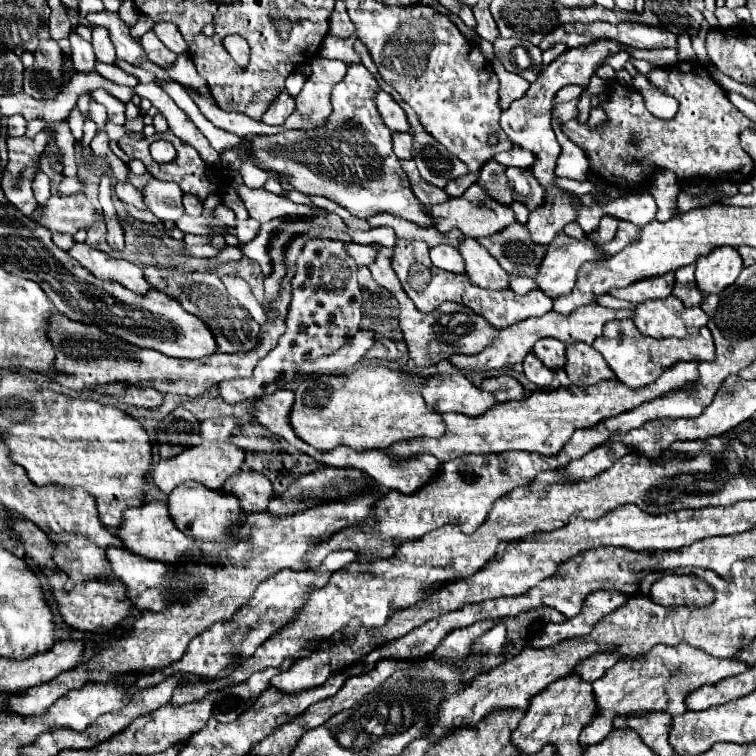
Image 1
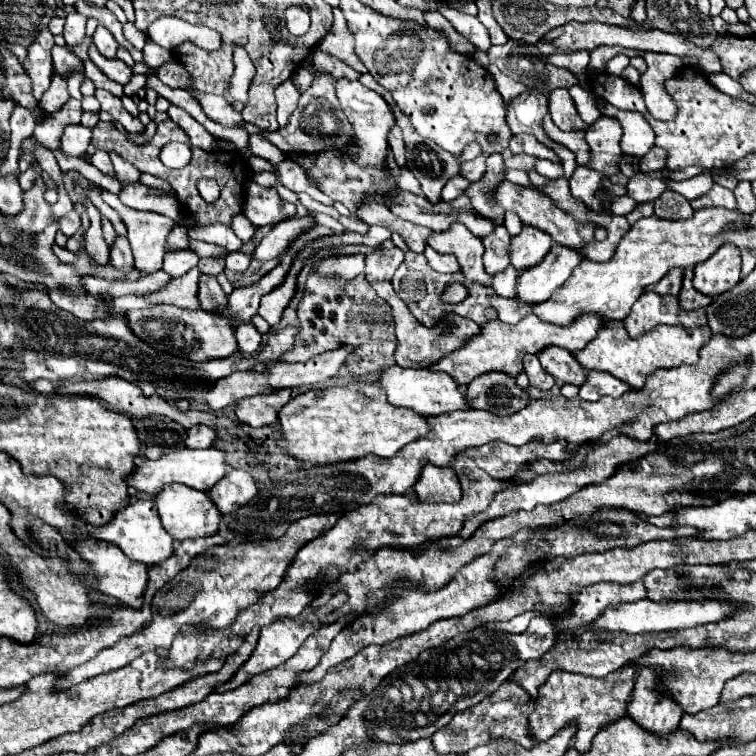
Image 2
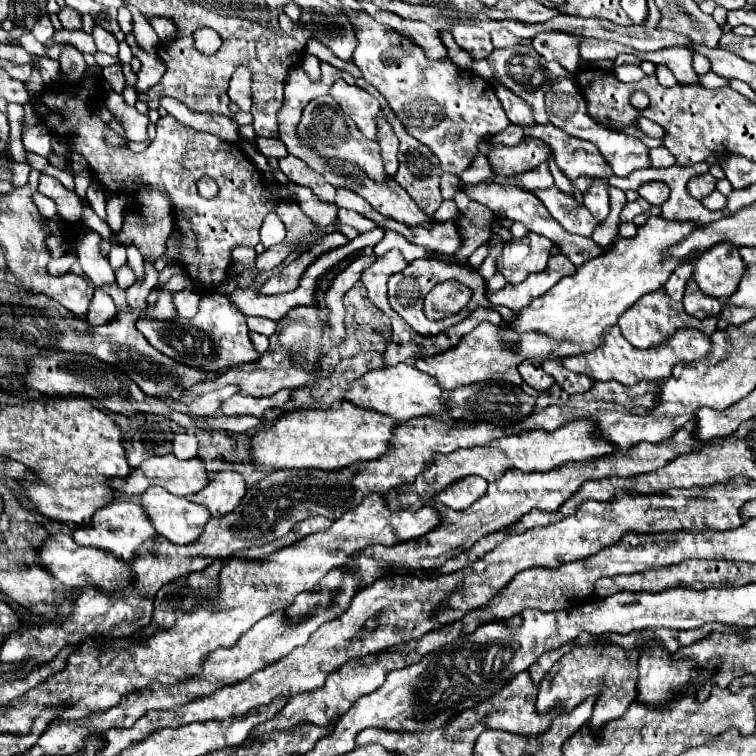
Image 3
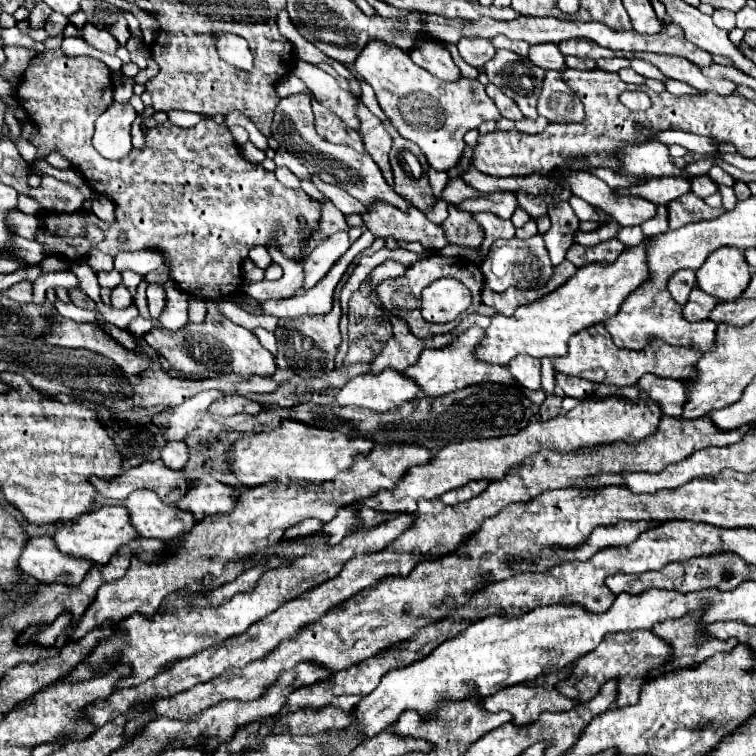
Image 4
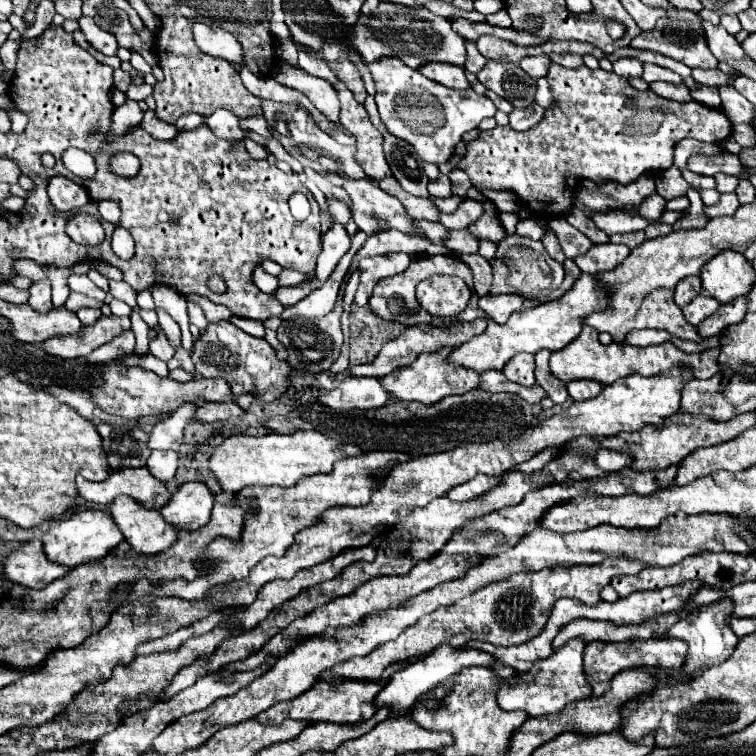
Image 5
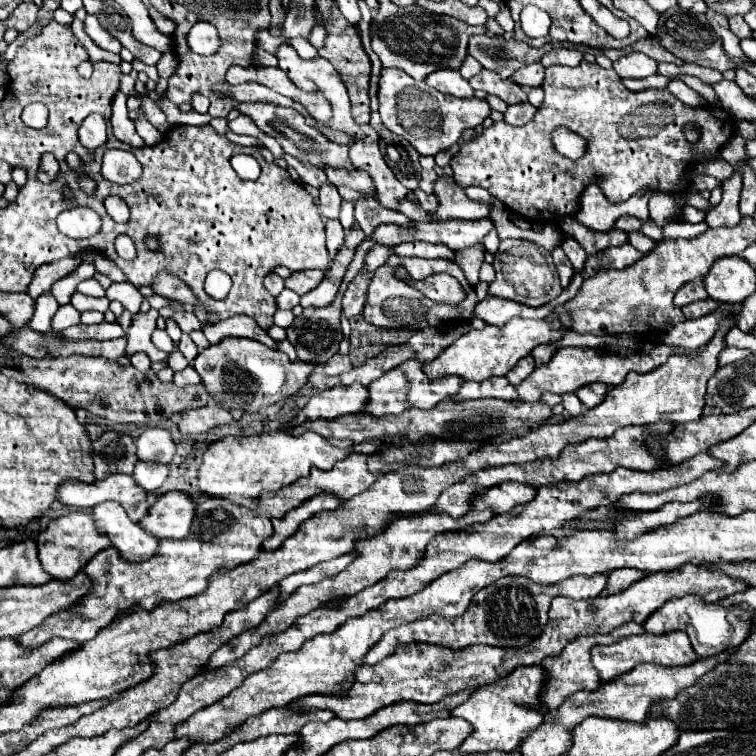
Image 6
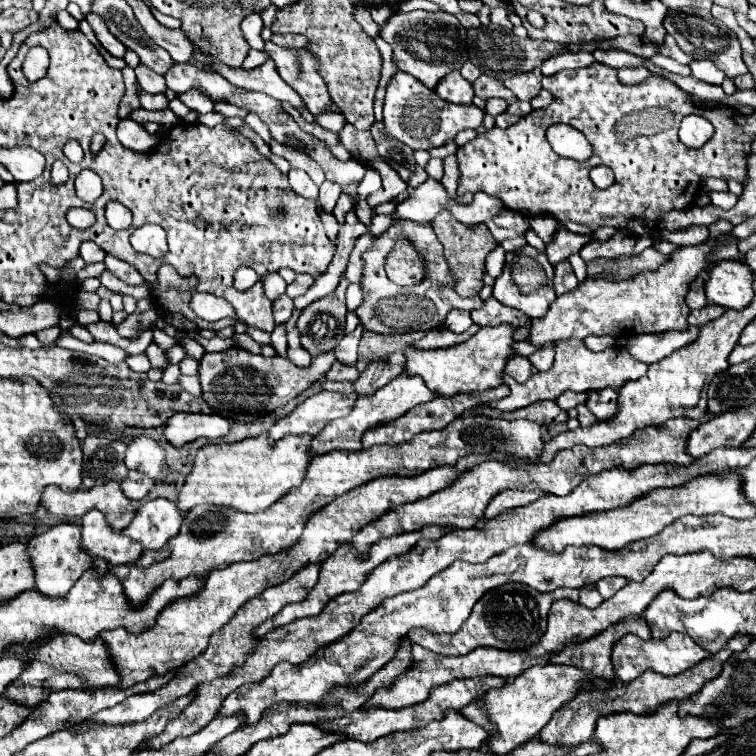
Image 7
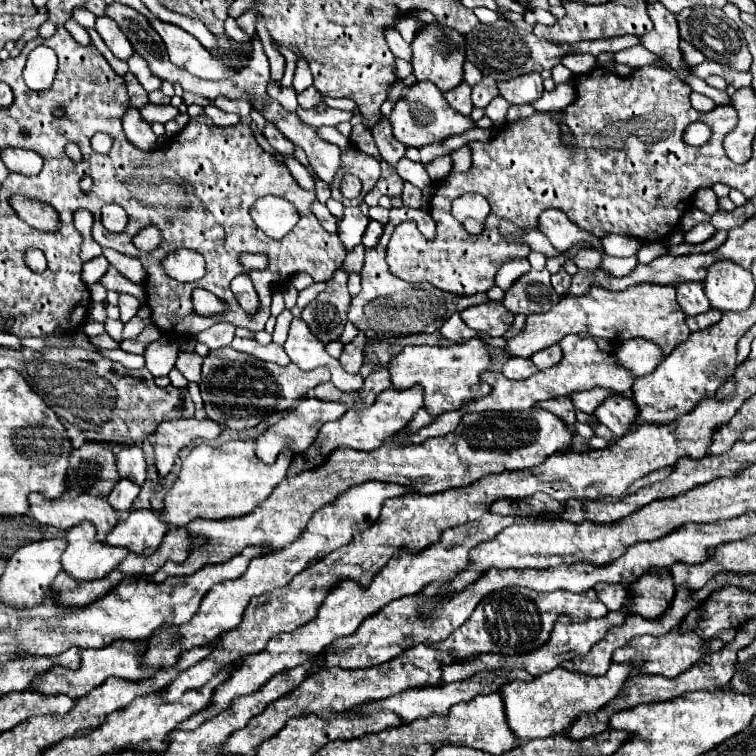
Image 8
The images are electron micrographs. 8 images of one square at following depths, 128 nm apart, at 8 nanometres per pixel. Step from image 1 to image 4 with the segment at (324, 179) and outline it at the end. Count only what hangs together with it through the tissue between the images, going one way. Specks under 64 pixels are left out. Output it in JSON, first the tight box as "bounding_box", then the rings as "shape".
{"bounding_box":[292,60,360,130],"shape":[[[298,60],[294,66],[296,70],[292,68],[292,72],[312,90],[314,98],[326,108],[330,108],[334,114],[338,114],[350,128],[358,130],[360,124],[360,120],[356,120],[356,104],[360,102],[358,96],[352,96],[350,90],[342,90],[336,78],[332,78],[314,64]]]}

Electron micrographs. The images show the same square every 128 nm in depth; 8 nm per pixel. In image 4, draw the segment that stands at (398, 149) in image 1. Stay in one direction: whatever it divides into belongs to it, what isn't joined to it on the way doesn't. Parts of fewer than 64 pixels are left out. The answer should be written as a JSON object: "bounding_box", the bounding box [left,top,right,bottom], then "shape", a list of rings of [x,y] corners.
{"bounding_box":[356,104,394,186],"shape":[[[358,104],[356,114],[360,118],[358,132],[360,132],[360,136],[366,144],[366,150],[372,156],[372,160],[380,166],[386,182],[392,186],[394,182],[392,182],[392,170],[390,170],[390,162],[388,162],[388,154],[390,154],[390,148],[392,148],[392,138],[386,132],[386,128],[382,126],[382,122],[364,104]]]}

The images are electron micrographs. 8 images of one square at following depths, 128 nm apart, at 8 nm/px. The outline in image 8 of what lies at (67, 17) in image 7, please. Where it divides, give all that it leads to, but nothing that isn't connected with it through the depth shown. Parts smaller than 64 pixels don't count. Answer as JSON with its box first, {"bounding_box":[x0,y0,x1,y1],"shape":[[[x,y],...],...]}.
{"bounding_box":[64,18,90,44],"shape":[[[70,18],[70,20],[64,24],[64,28],[72,34],[72,38],[74,38],[76,42],[80,42],[80,44],[90,44],[90,36],[88,36],[88,32],[86,32],[74,18]]]}

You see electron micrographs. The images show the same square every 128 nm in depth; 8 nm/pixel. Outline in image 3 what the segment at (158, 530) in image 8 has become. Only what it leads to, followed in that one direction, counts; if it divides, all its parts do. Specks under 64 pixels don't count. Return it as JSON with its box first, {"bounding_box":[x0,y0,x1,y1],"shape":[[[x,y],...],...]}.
{"bounding_box":[192,472,246,516],"shape":[[[238,472],[210,474],[210,482],[204,490],[192,496],[194,502],[204,504],[212,516],[224,516],[232,512],[244,498],[246,482]]]}

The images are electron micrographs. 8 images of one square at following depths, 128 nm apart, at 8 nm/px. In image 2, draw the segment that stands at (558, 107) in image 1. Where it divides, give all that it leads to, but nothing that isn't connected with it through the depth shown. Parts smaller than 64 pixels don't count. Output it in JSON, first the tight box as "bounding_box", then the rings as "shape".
{"bounding_box":[568,85,600,125],"shape":[[[579,85],[568,88],[568,92],[574,98],[576,110],[582,120],[589,125],[592,122],[596,122],[596,118],[600,116],[600,112],[596,108],[596,99],[593,94]]]}

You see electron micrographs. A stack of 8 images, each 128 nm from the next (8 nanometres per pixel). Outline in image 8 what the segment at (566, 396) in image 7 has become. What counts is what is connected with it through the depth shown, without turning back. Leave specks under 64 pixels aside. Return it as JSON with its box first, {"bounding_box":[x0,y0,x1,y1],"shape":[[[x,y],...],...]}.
{"bounding_box":[570,388,612,414],"shape":[[[596,388],[596,390],[590,390],[590,392],[574,392],[574,394],[570,394],[570,400],[574,402],[576,410],[592,414],[592,410],[596,408],[596,404],[600,404],[600,400],[604,402],[604,398],[610,396],[610,394],[612,392],[608,392],[608,390]]]}

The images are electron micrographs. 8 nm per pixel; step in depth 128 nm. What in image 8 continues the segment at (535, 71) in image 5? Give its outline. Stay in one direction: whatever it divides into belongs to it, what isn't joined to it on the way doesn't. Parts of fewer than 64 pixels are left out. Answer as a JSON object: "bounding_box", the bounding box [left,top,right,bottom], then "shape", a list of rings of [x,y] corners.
{"bounding_box":[498,72,544,104],"shape":[[[530,72],[506,82],[498,82],[498,88],[500,88],[500,94],[512,104],[532,104],[544,92],[542,76],[538,72]]]}

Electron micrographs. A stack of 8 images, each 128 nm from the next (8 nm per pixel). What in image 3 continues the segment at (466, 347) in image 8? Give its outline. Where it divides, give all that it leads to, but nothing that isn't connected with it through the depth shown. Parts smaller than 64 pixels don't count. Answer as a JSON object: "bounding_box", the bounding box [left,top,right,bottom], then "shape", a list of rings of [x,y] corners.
{"bounding_box":[502,216,698,358],"shape":[[[648,216],[648,220],[638,226],[634,238],[618,238],[606,254],[578,266],[576,274],[560,280],[544,296],[536,298],[528,308],[516,314],[512,322],[506,322],[512,330],[502,336],[504,342],[508,348],[514,348],[520,342],[520,332],[538,330],[560,342],[560,346],[550,354],[552,358],[564,358],[598,348],[604,342],[604,330],[616,326],[618,318],[632,308],[640,296],[660,290],[676,266],[688,262],[694,264],[698,260],[696,252],[684,260],[664,258],[664,250],[680,244],[684,236],[694,230],[694,226],[696,224],[668,222],[662,216]]]}

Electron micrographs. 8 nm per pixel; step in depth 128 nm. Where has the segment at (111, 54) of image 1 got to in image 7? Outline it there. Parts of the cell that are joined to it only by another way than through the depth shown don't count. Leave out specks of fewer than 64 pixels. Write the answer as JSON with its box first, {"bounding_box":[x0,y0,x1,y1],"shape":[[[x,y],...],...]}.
{"bounding_box":[86,12,126,56],"shape":[[[90,12],[90,14],[86,16],[86,20],[90,22],[90,26],[92,26],[96,38],[100,40],[100,44],[102,44],[102,46],[112,54],[112,56],[124,56],[126,46],[124,46],[120,40],[116,40],[116,38],[108,32],[104,20],[102,20],[98,14],[92,14],[92,12]]]}

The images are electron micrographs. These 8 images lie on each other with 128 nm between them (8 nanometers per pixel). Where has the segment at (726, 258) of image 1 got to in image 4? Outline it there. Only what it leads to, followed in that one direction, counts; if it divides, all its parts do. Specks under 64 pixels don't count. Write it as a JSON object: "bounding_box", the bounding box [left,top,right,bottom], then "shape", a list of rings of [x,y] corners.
{"bounding_box":[696,246,750,302],"shape":[[[728,246],[714,250],[706,258],[704,266],[696,270],[696,282],[700,290],[720,302],[736,300],[736,296],[740,296],[750,282],[748,264],[742,250]]]}

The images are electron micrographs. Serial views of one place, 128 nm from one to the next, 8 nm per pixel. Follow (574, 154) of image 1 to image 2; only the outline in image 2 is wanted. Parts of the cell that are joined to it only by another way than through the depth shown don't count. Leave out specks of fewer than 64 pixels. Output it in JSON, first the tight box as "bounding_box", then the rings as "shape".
{"bounding_box":[535,159,564,180],"shape":[[[536,159],[535,170],[538,174],[555,180],[564,175],[564,169],[562,162],[554,163],[545,159]]]}

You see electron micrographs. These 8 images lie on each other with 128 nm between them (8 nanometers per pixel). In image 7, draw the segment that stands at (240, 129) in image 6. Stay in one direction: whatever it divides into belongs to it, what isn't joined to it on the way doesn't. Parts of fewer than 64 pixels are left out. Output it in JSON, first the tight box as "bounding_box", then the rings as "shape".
{"bounding_box":[244,112,272,144],"shape":[[[250,112],[250,114],[244,118],[244,124],[248,124],[248,126],[250,126],[250,128],[252,128],[252,130],[254,130],[254,132],[256,132],[256,134],[266,142],[266,144],[270,144],[270,142],[272,142],[272,136],[270,136],[268,126],[266,126],[266,124],[256,116],[256,114],[252,114],[252,112]]]}

